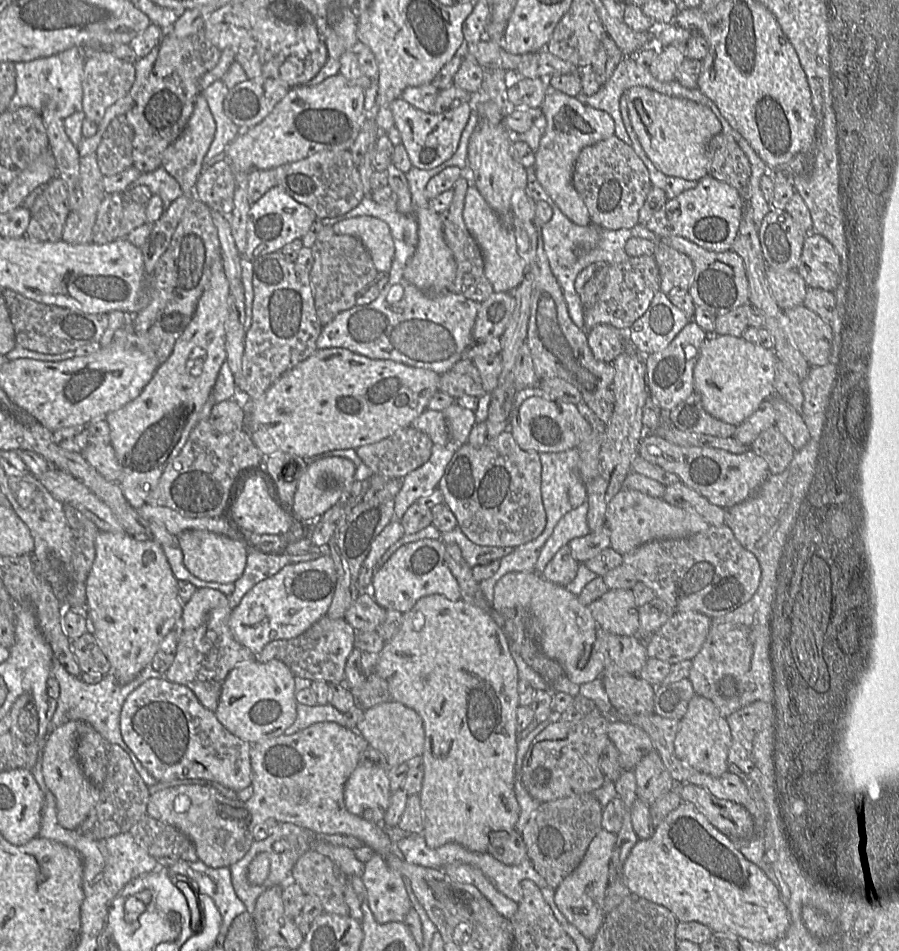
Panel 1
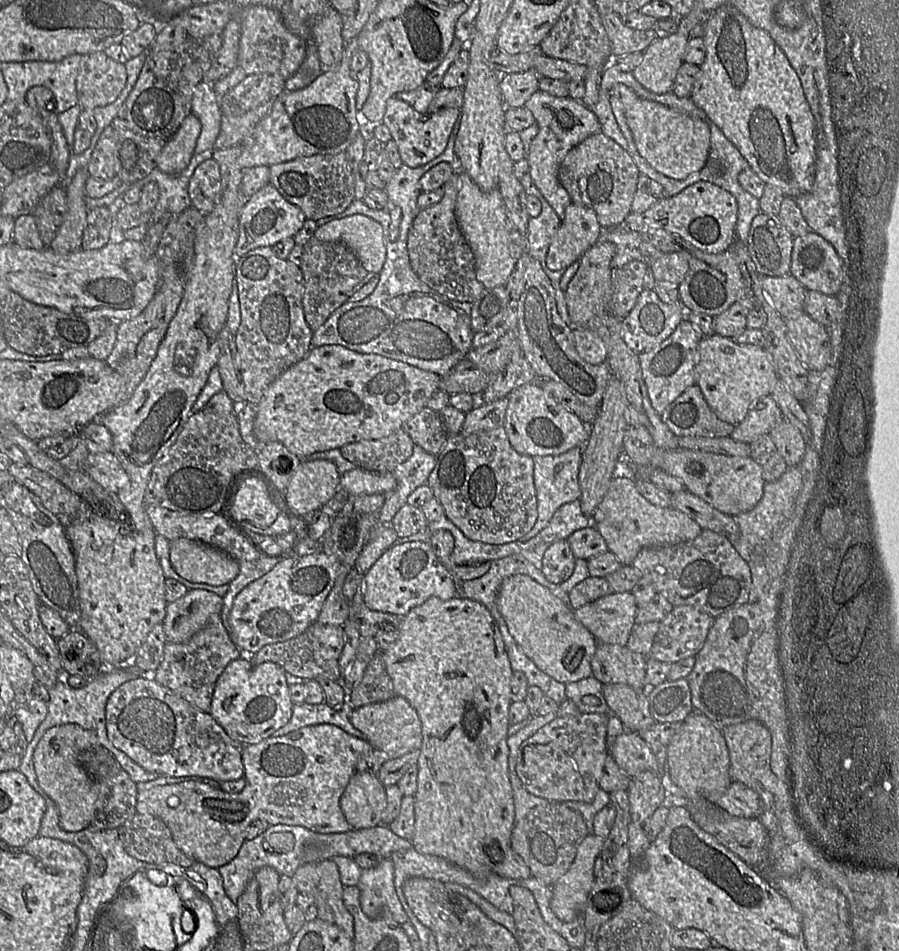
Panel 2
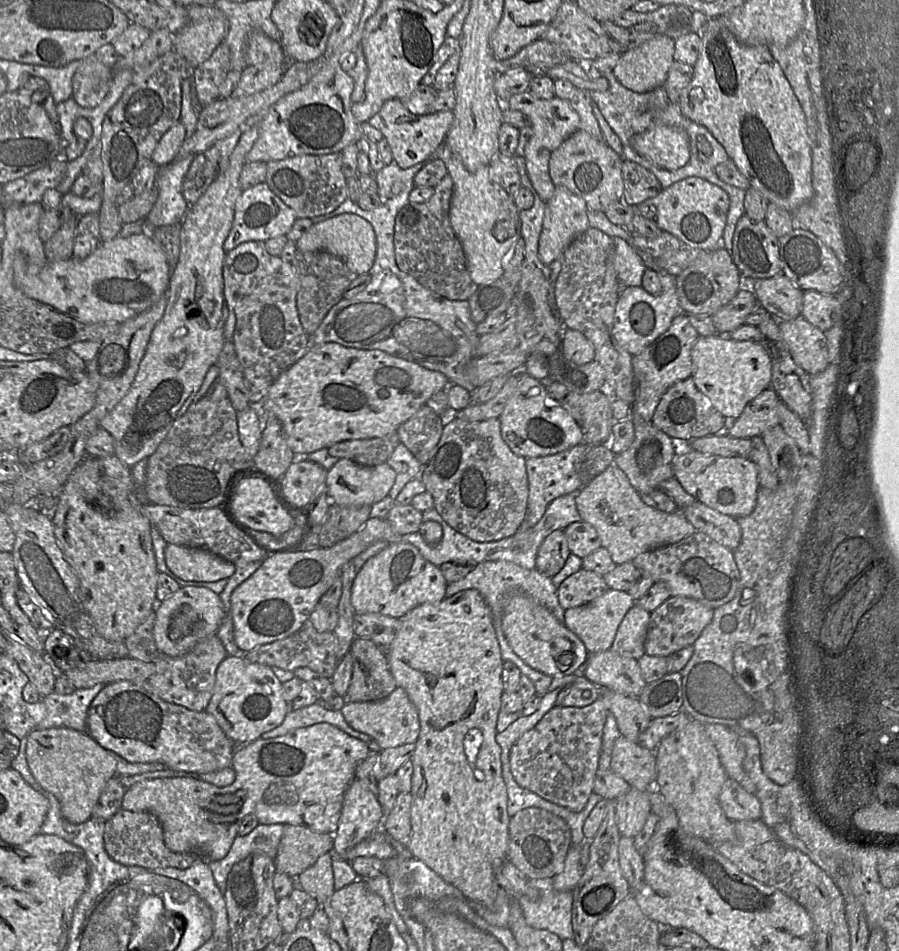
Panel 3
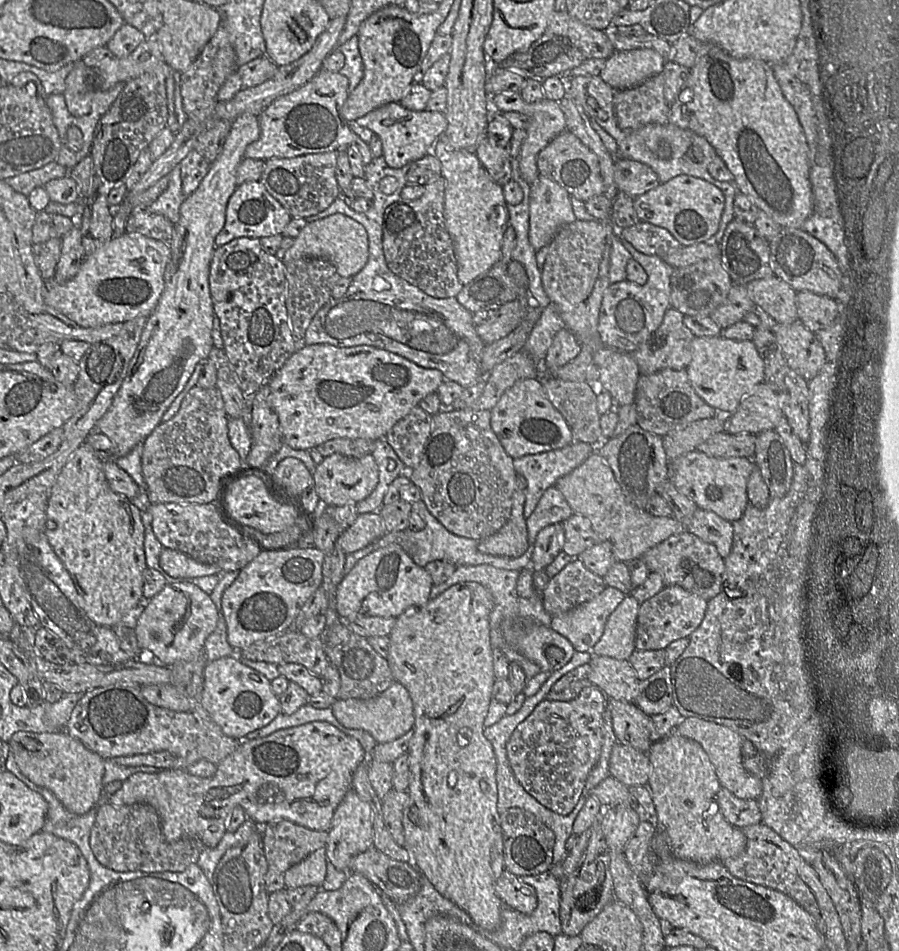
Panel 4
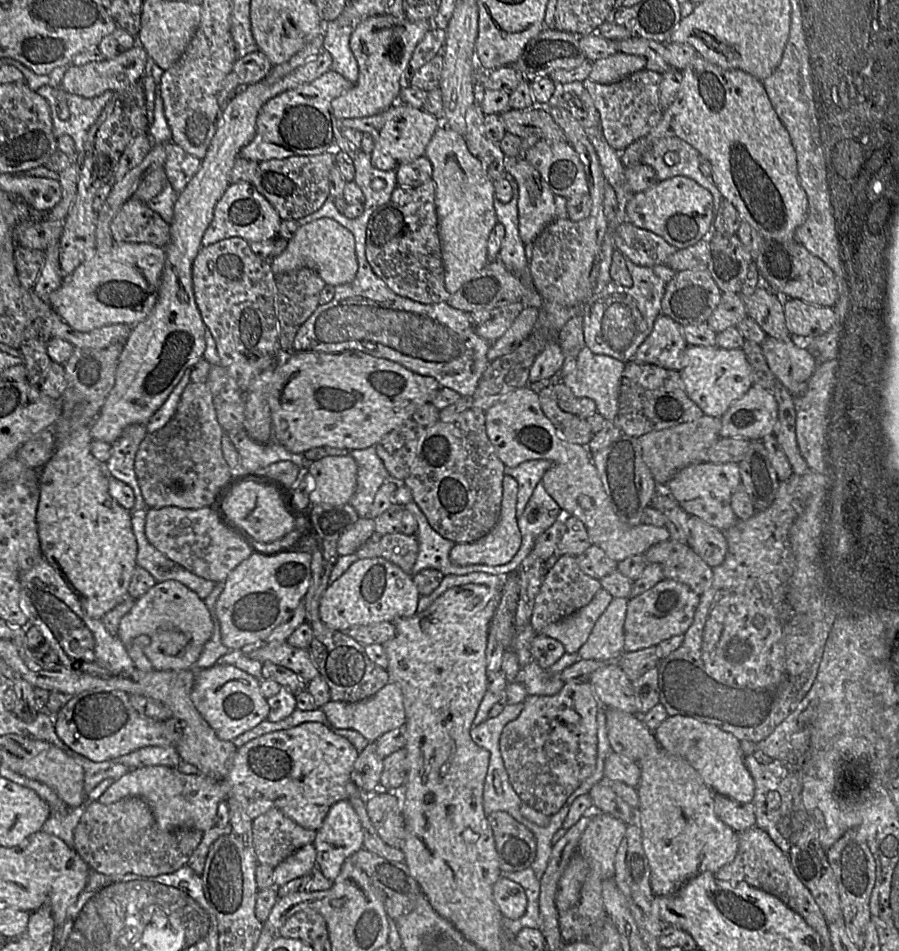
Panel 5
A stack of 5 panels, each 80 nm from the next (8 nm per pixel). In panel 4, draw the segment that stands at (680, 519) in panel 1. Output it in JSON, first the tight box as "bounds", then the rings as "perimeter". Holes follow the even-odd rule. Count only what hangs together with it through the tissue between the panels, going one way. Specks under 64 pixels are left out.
{"bounds":[554,453,687,563],"perimeter":[[[593,453],[569,474],[558,479],[554,487],[562,493],[574,514],[590,521],[599,543],[609,545],[616,562],[626,563],[641,558],[667,538],[687,531],[686,526],[673,515],[653,516],[645,509],[629,504],[609,464],[597,453]]]}

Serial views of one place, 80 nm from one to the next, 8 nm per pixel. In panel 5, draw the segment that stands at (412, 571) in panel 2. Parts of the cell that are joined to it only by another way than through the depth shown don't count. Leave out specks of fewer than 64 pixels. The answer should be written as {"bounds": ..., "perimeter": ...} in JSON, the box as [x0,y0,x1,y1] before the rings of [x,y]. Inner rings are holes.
{"bounds":[319,558,420,632],"perimeter":[[[384,558],[357,560],[323,592],[319,602],[320,619],[328,628],[344,632],[355,626],[412,617],[420,598],[412,576]]]}

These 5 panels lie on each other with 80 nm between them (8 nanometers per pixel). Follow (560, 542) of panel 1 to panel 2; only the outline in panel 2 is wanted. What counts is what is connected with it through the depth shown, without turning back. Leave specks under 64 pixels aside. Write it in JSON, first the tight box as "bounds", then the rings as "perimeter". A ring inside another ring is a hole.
{"bounds":[530,500,591,569],"perimeter":[[[579,500],[566,503],[560,506],[547,526],[530,542],[530,546],[536,547],[535,564],[536,568],[541,569],[542,559],[545,551],[559,540],[567,538],[577,530],[589,527],[591,520],[587,518],[581,510]]]}

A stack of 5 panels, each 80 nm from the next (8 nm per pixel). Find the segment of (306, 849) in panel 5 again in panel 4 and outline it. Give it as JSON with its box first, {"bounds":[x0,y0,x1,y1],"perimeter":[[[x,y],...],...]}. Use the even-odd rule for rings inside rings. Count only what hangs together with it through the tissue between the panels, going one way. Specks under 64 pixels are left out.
{"bounds":[283,848,327,889],"perimeter":[[[325,848],[309,854],[305,859],[293,865],[283,873],[286,889],[302,886],[320,888],[327,872]]]}

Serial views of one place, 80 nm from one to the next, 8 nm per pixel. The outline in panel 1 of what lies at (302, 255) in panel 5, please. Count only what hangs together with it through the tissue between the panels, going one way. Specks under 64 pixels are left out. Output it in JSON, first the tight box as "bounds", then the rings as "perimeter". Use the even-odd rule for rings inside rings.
{"bounds":[332,215,395,273],"perimeter":[[[361,215],[341,220],[332,225],[339,235],[358,238],[368,250],[379,273],[388,273],[395,254],[394,241],[390,228],[383,220]]]}

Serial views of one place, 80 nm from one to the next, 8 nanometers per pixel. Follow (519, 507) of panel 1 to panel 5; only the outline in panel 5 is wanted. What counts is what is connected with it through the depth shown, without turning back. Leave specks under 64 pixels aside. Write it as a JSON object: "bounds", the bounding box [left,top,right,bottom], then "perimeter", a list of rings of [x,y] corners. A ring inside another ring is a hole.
{"bounds":[403,407,505,543],"perimeter":[[[472,407],[454,416],[451,421],[438,420],[425,427],[424,435],[417,444],[417,457],[403,480],[430,526],[443,538],[455,543],[472,543],[481,539],[494,528],[500,517],[505,465],[487,436],[484,412]]]}

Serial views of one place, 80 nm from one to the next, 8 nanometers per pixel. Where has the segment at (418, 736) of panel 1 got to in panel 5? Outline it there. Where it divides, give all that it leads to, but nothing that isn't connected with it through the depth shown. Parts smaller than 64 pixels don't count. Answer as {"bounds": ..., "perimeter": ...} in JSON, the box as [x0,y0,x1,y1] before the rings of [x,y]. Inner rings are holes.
{"bounds":[321,681,405,742],"perimeter":[[[391,681],[373,696],[359,702],[329,701],[321,710],[329,722],[339,729],[355,730],[362,734],[369,742],[376,740],[384,733],[405,724],[405,709],[401,688]]]}

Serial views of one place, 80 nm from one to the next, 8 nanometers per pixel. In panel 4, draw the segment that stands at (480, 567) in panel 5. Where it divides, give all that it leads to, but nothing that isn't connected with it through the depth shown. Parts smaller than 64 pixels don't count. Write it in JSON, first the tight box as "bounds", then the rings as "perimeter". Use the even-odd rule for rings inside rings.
{"bounds":[408,501,532,571],"perimeter":[[[422,501],[411,504],[412,512],[416,512],[426,523],[423,530],[418,532],[410,531],[408,538],[412,542],[413,555],[412,559],[418,566],[424,568],[428,563],[433,561],[443,561],[455,565],[456,567],[477,566],[487,564],[504,570],[521,571],[531,568],[532,549],[525,551],[520,557],[509,558],[484,554],[479,551],[478,544],[481,540],[473,540],[460,537],[449,532],[427,509]]]}

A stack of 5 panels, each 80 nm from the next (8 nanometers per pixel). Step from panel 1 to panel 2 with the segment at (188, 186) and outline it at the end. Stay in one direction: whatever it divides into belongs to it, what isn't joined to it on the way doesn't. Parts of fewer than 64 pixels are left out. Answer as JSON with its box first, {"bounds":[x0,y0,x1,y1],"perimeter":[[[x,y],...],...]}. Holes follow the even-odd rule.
{"bounds":[157,114,201,174],"perimeter":[[[193,114],[188,115],[160,151],[157,157],[157,168],[167,174],[182,172],[195,154],[200,133],[201,122]]]}

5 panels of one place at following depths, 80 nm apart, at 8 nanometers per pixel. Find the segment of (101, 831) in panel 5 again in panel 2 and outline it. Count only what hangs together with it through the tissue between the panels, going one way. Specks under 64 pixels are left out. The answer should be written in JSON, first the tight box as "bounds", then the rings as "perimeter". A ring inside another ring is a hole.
{"bounds":[118,813,195,867],"perimeter":[[[136,813],[118,831],[125,851],[144,863],[152,865],[171,863],[182,867],[190,867],[195,863],[176,846],[169,828],[157,817]]]}

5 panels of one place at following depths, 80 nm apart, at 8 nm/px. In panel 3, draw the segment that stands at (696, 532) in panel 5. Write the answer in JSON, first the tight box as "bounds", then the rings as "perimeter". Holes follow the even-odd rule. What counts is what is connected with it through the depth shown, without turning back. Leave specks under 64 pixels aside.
{"bounds":[680,501,741,551],"perimeter":[[[699,501],[680,511],[695,527],[696,532],[707,534],[732,551],[739,545],[741,528],[737,518],[722,514]]]}

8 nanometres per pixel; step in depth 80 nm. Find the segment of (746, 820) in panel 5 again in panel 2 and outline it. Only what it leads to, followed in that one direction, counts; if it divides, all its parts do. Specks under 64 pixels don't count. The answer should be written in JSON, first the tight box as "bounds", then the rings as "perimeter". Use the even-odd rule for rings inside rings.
{"bounds":[705,779,762,818],"perimeter":[[[733,779],[722,794],[711,794],[705,798],[732,816],[757,818],[762,810],[762,802],[758,794]]]}

